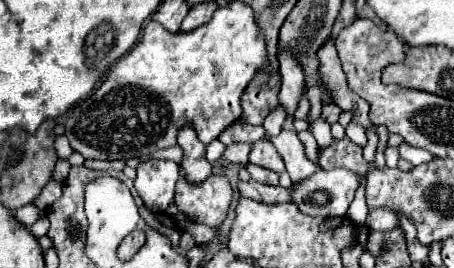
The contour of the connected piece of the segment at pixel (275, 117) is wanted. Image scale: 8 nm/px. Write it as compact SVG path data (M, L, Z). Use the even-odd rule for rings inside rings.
M278 105L272 115L268 115L264 119L264 129L266 129L266 137L272 137L272 135L278 135L282 131L282 123L284 123L286 115L284 115L284 109L282 105Z

